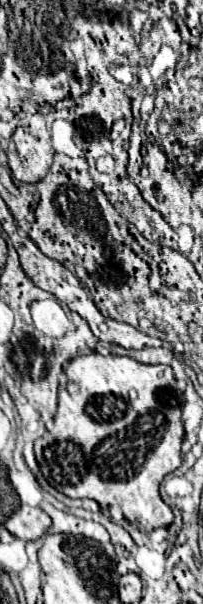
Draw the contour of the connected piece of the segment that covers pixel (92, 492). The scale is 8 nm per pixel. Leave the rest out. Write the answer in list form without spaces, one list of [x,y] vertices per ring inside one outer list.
[[[83,355],[71,359],[65,369],[67,387],[59,391],[59,409],[54,415],[43,415],[47,431],[35,445],[37,463],[51,487],[69,497],[89,497],[101,507],[119,505],[125,519],[143,533],[173,523],[171,507],[159,495],[161,479],[181,465],[183,391],[177,389],[169,365],[145,365],[121,355]]]

